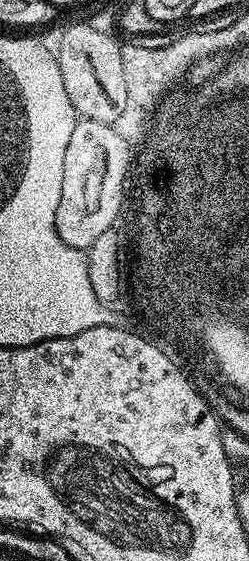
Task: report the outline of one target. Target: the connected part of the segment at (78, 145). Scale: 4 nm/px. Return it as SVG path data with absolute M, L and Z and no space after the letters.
M78 120L75 131L71 131L71 140L67 142L67 155L63 155L63 191L59 191L59 207L55 207L57 234L67 247L88 251L91 243L95 243L95 239L99 239L103 231L118 224L117 216L120 215L121 204L125 201L125 184L129 181L129 175L131 179L134 165L134 146L113 125Z

